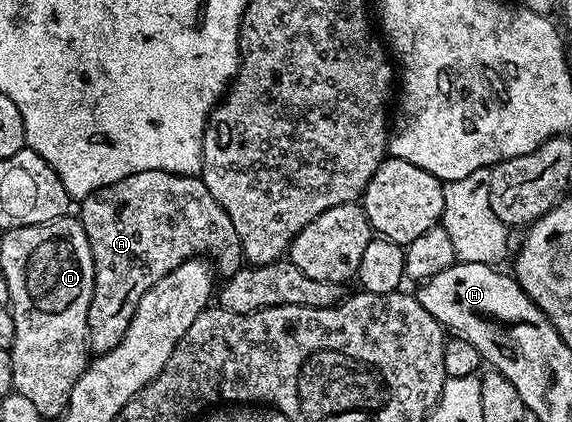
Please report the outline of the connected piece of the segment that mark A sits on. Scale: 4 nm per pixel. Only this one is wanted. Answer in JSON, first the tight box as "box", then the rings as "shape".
{"box":[77,171,244,354],"shape":[[[141,171],[93,191],[82,198],[80,205],[83,206],[77,210],[77,216],[85,227],[95,268],[95,290],[87,316],[92,354],[107,353],[117,347],[141,297],[166,273],[196,254],[210,258],[214,272],[223,279],[244,268],[237,231],[233,231],[233,223],[221,203],[209,195],[202,176]]]}

